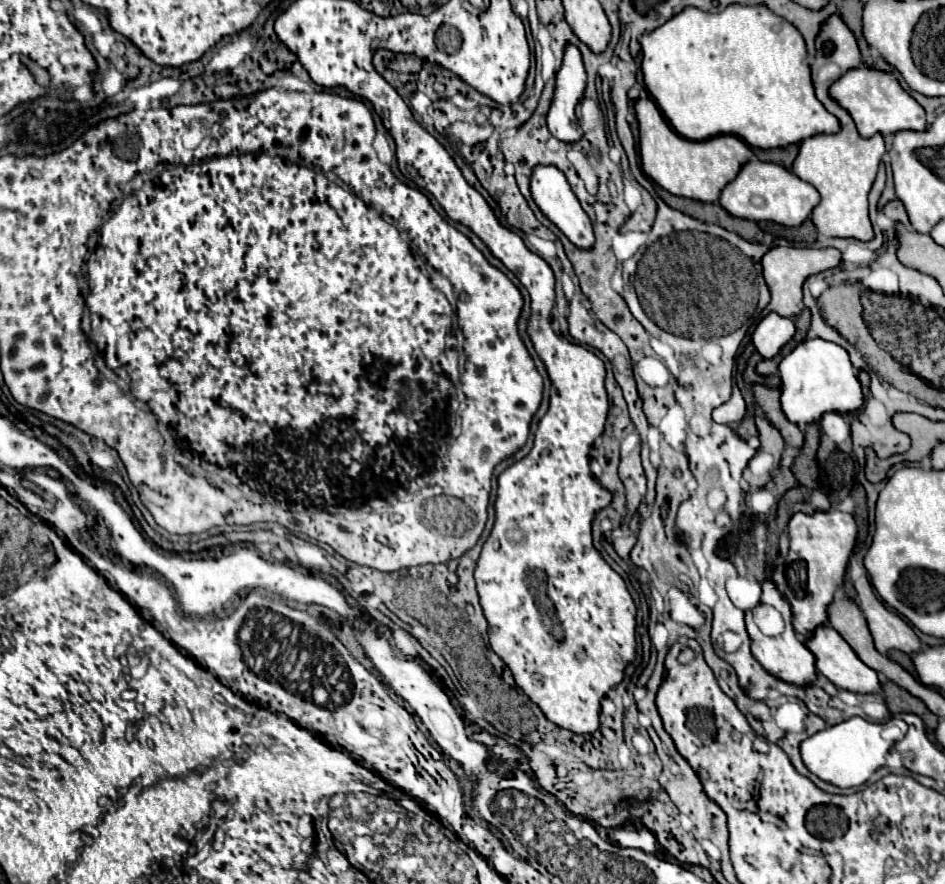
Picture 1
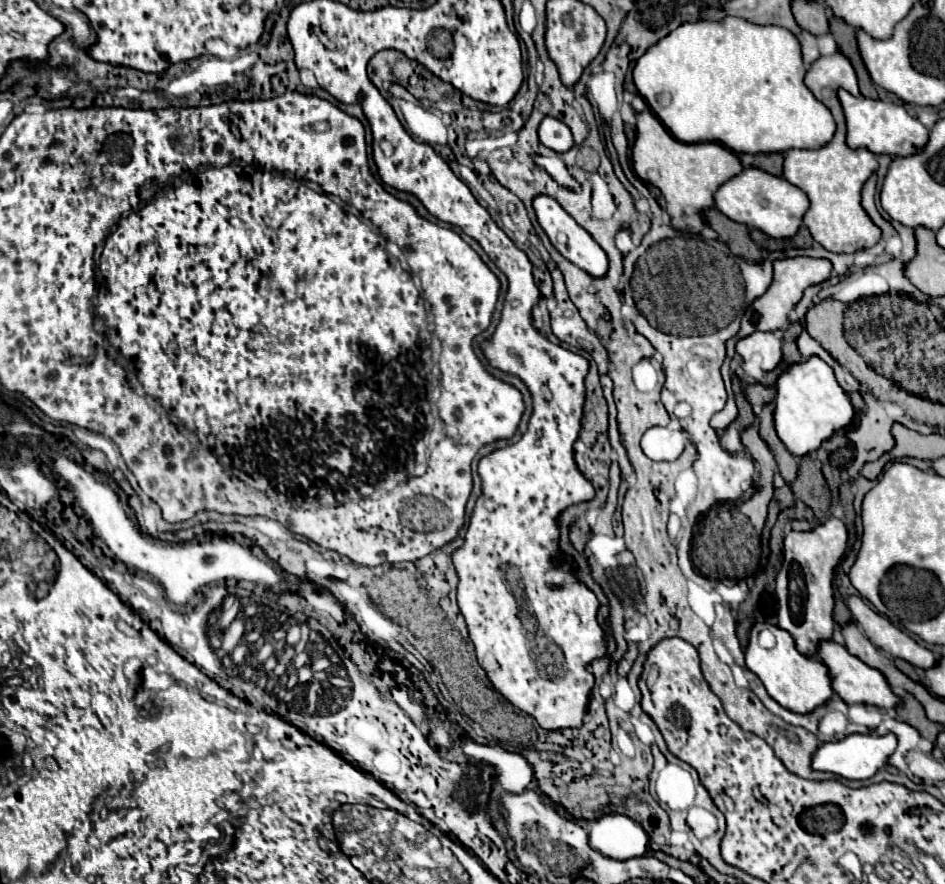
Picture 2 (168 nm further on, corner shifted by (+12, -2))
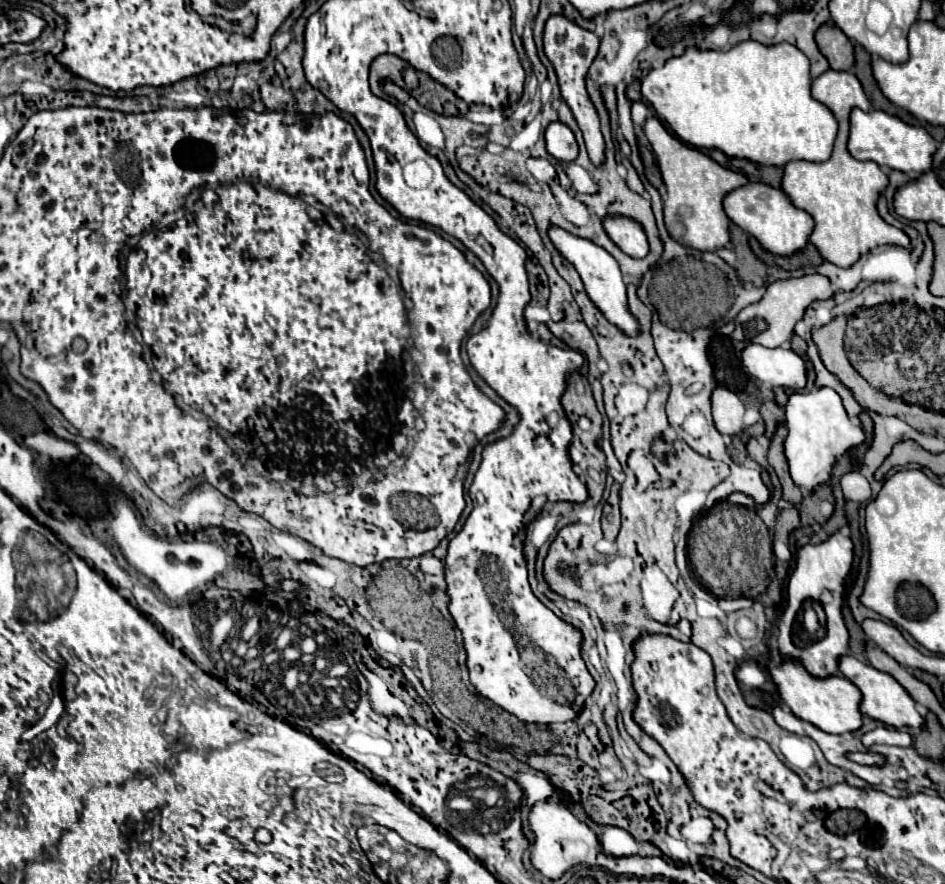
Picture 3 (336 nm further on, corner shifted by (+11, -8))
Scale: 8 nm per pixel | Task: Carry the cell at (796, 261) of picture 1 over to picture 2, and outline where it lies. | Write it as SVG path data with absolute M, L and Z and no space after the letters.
M787 257L787 259L777 259L773 261L773 283L771 287L755 299L749 309L743 315L741 321L741 331L737 333L737 339L743 339L751 335L753 331L775 331L775 329L785 329L789 325L789 311L799 303L805 287L821 283L829 279L831 273L831 261L827 259L813 259L813 257Z

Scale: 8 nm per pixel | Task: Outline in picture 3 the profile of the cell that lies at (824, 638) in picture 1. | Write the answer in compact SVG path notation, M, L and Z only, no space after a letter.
M844 655L840 659L840 671L846 679L850 679L860 691L862 691L862 713L876 719L876 721L882 721L890 727L914 727L914 729L924 729L926 727L926 721L924 717L916 711L916 703L914 699L908 695L908 691L904 691L904 687L888 673L882 673L862 661L858 661L856 657L850 657L850 655Z

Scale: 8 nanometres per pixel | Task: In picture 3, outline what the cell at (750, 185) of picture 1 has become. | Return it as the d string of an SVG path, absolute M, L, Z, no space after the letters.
M748 183L728 193L724 199L724 211L732 223L754 235L758 243L772 255L792 257L796 251L806 247L808 237L814 229L814 221L806 211L794 207L780 189L764 183Z

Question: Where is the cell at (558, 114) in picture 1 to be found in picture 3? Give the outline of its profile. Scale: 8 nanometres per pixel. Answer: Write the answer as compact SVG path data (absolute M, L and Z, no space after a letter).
M550 123L546 129L546 149L558 161L574 161L578 157L578 143L574 133L564 123Z

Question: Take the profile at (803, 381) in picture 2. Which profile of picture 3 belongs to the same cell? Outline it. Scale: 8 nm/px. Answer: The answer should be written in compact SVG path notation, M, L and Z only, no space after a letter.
M828 387L812 389L812 393L794 393L786 405L786 427L788 437L784 449L790 475L804 493L812 493L818 485L826 483L836 459L866 439L864 431L850 423L840 395Z

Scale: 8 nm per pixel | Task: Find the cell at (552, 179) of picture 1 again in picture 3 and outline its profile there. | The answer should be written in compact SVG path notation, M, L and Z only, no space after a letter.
M552 227L550 229L550 239L552 243L558 247L558 251L576 267L576 271L582 277L582 283L586 287L586 293L590 297L590 301L600 309L600 313L612 323L616 325L620 331L624 331L628 337L636 337L640 333L640 325L638 319L628 311L628 297L626 297L626 283L622 279L620 267L616 263L616 259L602 247L594 245L588 239L576 237L560 227Z

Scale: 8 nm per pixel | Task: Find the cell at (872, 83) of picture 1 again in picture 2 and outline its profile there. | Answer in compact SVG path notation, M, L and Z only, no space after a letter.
M843 89L837 91L841 101L845 119L847 119L847 145L849 147L867 147L871 153L887 153L887 155L911 155L917 153L929 137L929 131L907 113L905 107L895 103L887 103L881 99L867 99L855 97Z

